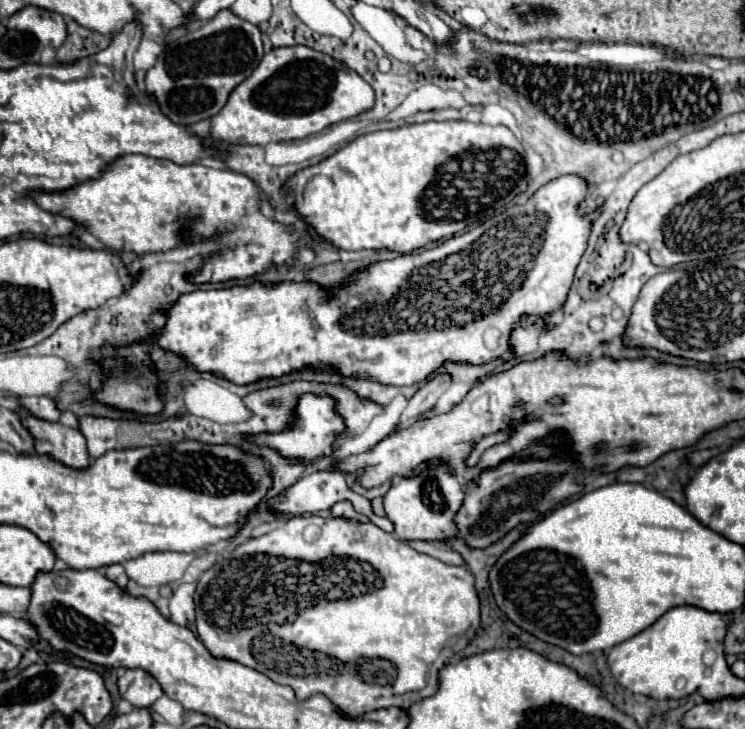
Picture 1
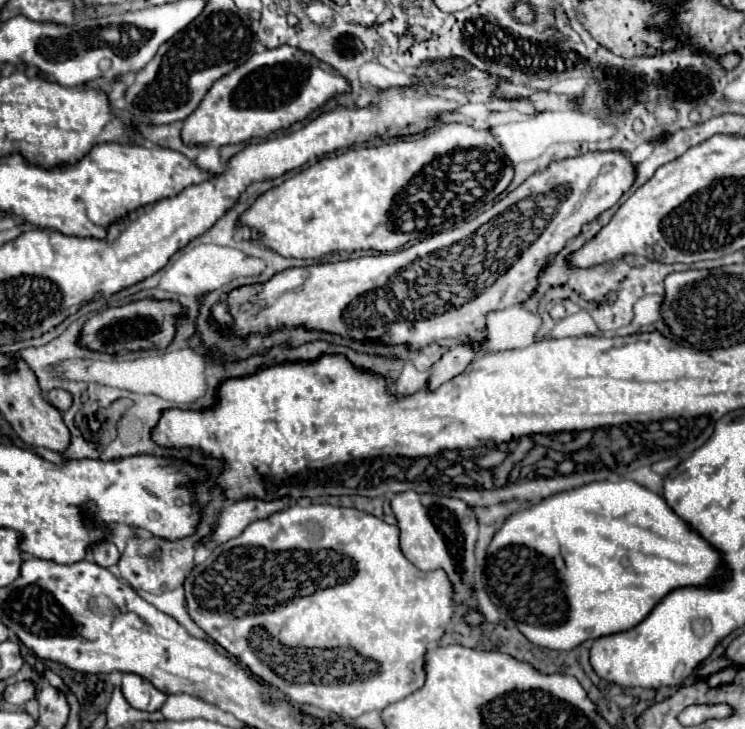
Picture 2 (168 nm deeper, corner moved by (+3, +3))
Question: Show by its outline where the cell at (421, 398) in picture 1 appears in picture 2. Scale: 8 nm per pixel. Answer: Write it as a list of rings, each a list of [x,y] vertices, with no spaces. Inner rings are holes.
[[[474,342],[456,344],[452,348],[448,348],[448,352],[442,356],[442,360],[432,366],[432,372],[426,382],[428,388],[436,388],[436,384],[444,384],[444,382],[452,380],[452,376],[458,376],[460,372],[464,372],[464,368],[476,356],[474,348],[476,348]]]

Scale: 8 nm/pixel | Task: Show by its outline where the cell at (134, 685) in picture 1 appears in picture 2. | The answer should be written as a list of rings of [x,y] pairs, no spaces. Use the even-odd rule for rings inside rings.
[[[124,674],[122,678],[122,692],[130,706],[146,712],[156,712],[166,702],[166,694],[152,688],[148,680],[136,674]]]

